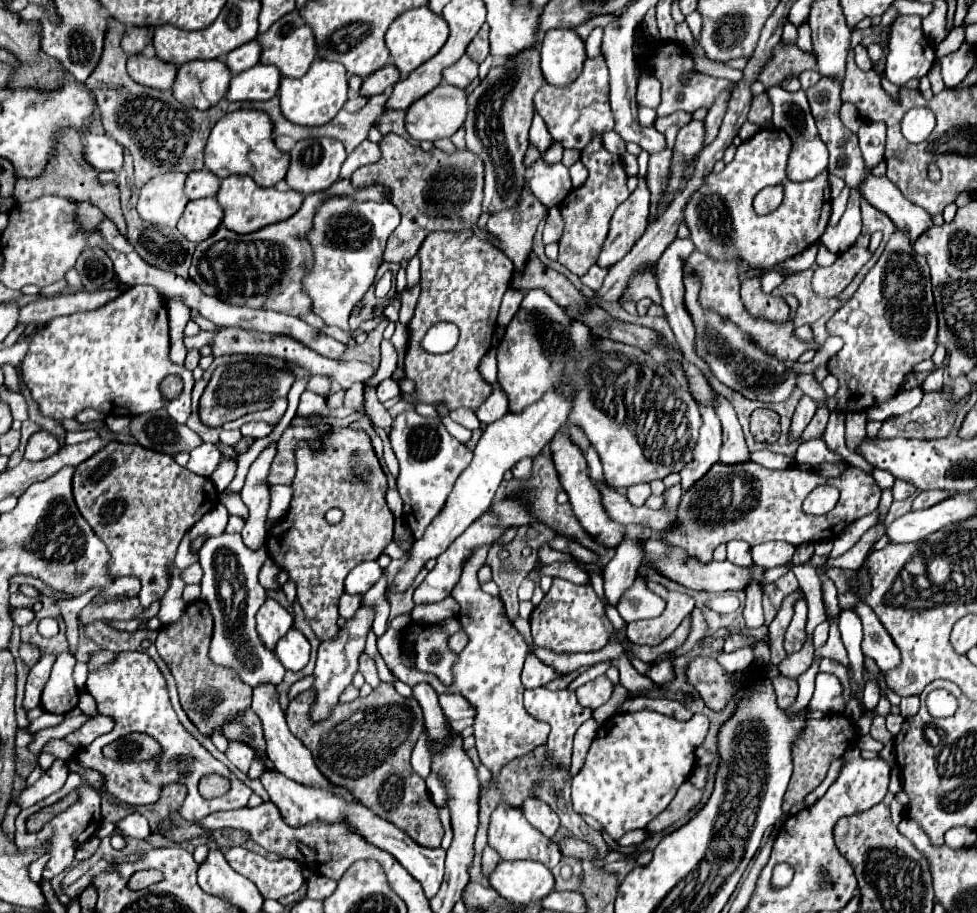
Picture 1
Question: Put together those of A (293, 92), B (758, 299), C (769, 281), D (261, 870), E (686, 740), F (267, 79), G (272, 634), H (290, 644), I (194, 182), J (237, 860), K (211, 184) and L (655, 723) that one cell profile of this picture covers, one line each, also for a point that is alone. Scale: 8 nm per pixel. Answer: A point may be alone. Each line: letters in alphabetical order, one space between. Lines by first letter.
A
B
C
D J
E L
F
G
H
I K

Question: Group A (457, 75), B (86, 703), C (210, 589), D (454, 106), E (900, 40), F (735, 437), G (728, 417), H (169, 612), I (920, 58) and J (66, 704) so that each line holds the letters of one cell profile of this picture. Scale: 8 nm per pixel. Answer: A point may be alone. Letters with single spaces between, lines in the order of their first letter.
A
B
C
D
E I
F G
H
J

